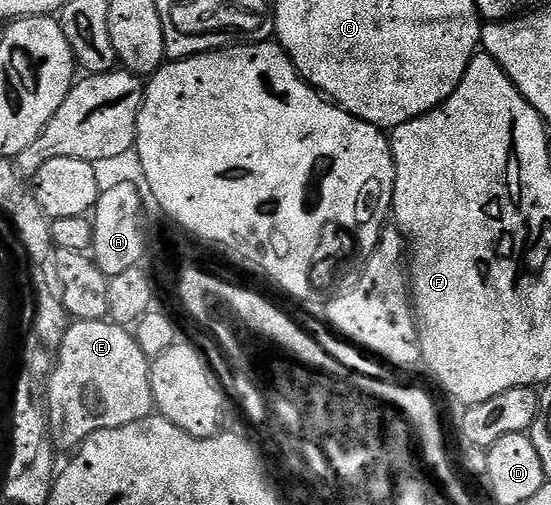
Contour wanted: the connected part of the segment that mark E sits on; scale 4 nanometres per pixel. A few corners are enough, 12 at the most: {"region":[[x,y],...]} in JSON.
{"region":[[109,319],[70,322],[47,384],[73,449],[154,414],[150,356]]}

